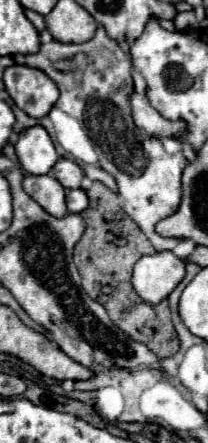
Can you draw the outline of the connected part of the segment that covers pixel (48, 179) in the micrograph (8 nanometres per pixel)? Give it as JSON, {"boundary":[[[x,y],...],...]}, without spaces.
{"boundary":[[[26,175],[24,191],[50,215],[64,217],[66,209],[66,191],[52,175]]]}

